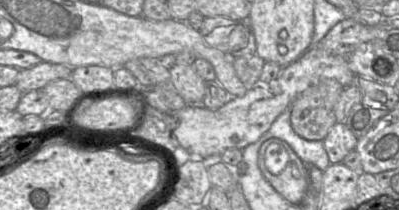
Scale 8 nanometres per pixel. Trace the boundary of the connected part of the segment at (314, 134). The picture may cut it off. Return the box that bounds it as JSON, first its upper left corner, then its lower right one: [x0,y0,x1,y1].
[291,78,344,140]

